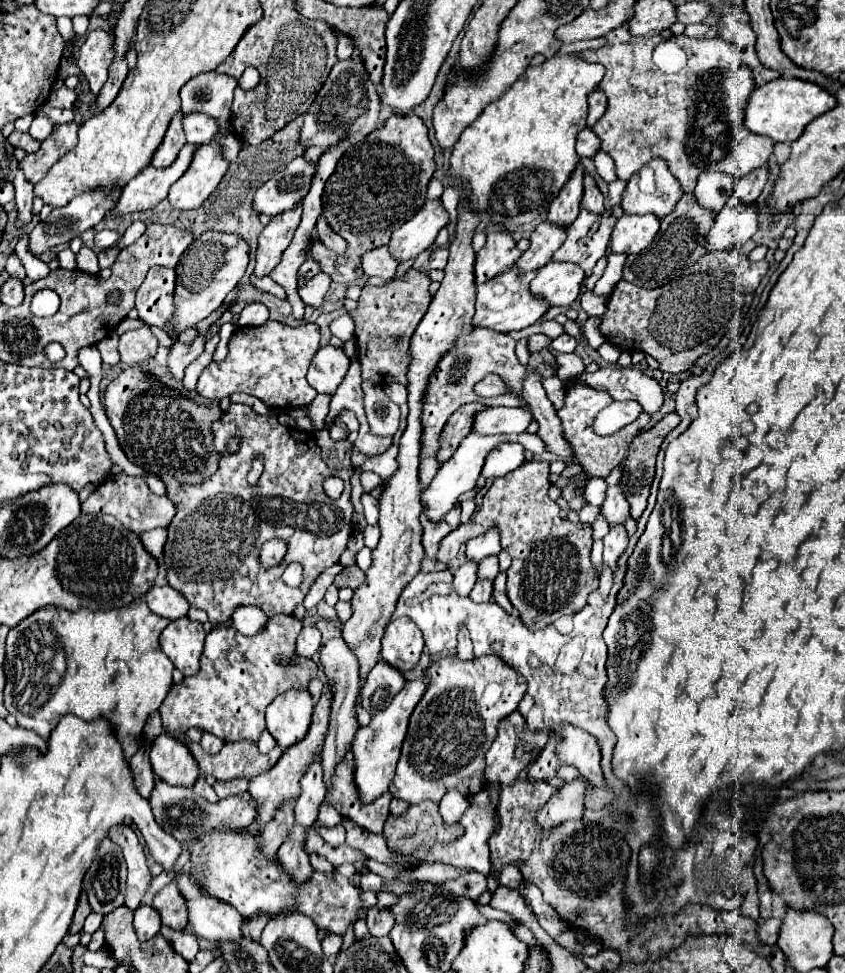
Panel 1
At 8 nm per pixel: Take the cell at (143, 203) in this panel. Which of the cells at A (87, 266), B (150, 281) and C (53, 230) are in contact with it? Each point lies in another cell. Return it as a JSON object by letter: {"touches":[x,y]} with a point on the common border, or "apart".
{"A":"apart","B":"apart","C":{"touches":[118,199]}}

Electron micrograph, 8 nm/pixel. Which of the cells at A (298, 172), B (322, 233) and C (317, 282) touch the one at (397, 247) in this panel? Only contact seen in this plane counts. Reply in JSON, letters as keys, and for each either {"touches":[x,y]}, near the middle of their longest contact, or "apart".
{"A":"apart","B":"apart","C":"apart"}

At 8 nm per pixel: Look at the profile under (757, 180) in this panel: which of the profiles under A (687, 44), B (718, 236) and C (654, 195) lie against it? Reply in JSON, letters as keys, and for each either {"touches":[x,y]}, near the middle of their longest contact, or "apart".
{"A":{"touches":[751,172]},"B":{"touches":[746,205]},"C":"apart"}

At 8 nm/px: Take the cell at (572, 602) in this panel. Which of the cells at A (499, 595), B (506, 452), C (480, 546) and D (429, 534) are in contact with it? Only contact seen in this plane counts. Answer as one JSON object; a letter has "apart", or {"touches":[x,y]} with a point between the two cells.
{"A":{"touches":[507,594]},"B":{"touches":[509,472]},"C":{"touches":[485,530]},"D":{"touches":[442,539]}}

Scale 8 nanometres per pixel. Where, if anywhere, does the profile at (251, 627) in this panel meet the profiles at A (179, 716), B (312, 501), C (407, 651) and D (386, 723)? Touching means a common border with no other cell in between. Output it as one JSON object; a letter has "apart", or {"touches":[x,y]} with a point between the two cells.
{"A":{"touches":[249,635]},"B":{"touches":[249,605]},"C":"apart","D":"apart"}

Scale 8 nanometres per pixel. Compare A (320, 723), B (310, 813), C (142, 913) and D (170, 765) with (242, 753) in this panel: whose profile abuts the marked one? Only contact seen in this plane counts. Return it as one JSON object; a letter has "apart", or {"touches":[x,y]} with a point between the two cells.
{"A":{"touches":[268,768]},"B":"apart","C":"apart","D":{"touches":[188,750]}}

